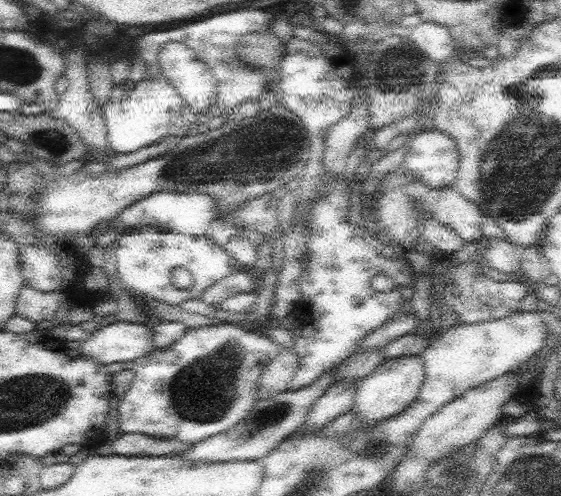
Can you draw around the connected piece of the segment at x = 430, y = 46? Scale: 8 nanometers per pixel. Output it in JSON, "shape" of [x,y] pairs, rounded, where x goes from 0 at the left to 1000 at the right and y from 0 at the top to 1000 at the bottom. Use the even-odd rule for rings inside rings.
{"shape":[[[750,42],[743,54],[733,58],[729,79],[779,131],[783,123],[818,107],[804,79],[804,63],[797,50],[775,42]]]}

